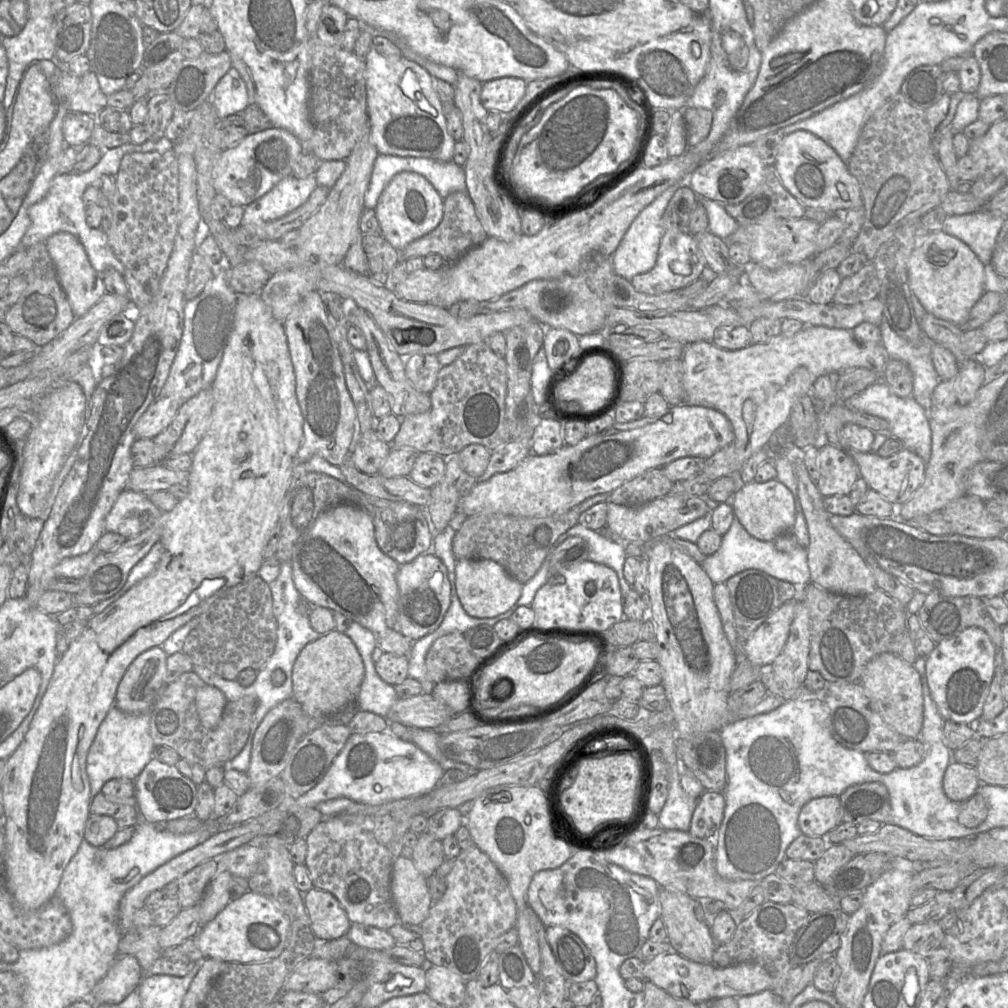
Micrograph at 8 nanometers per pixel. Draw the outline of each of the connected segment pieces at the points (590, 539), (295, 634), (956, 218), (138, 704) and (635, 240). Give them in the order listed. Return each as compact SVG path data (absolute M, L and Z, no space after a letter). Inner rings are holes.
M578 523L559 536L554 543L554 548L571 536L579 536L588 543L589 554L587 560L606 565L616 572L624 601L631 589L631 585L626 581L623 574L623 566L627 558L624 547L605 538L598 531L591 530Z
M289 562L280 563L280 573L275 581L268 584L273 600L273 613L277 621L277 642L273 654L270 656L264 668L274 667L274 671L280 669L285 677L292 677L294 663L301 650L310 642L317 640L321 635L310 625L308 614L302 612L302 597L293 581L293 570Z
M986 210L950 215L942 230L967 244L984 265L990 265L1004 219L1005 216Z
M161 646L136 657L118 685L115 706L125 713L149 713L164 689L167 657Z
M681 181L667 188L635 218L612 255L615 274L631 280L638 274L650 271L656 265L661 238L664 234L661 226L661 218L674 193L685 182Z

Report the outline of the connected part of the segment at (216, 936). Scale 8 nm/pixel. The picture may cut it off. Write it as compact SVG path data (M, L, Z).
M248 890L228 904L194 937L204 957L223 962L252 963L276 958L284 949L289 935L289 921L268 897Z

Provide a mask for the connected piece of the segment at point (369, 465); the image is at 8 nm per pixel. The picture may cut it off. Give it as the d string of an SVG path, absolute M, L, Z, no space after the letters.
M370 430L361 434L349 455L358 470L376 475L391 450L391 444L385 442L375 430Z

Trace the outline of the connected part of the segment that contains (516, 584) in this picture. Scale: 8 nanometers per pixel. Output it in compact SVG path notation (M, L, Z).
M489 559L457 560L455 586L465 612L475 618L493 618L505 613L521 596L522 583L513 578L497 562Z

